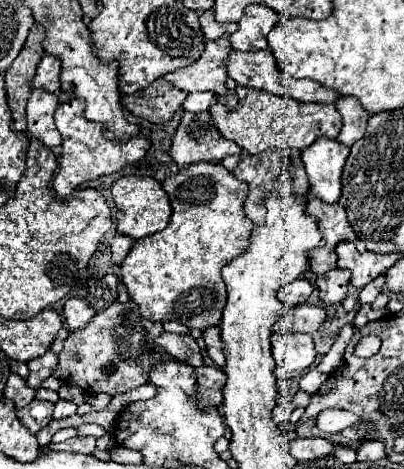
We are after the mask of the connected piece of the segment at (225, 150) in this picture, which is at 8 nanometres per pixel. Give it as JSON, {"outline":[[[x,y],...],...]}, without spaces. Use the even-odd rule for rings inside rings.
{"outline":[[[208,111],[184,113],[172,141],[172,159],[178,167],[186,167],[198,161],[220,163],[230,155],[242,155],[242,147],[228,141],[212,125]]]}

